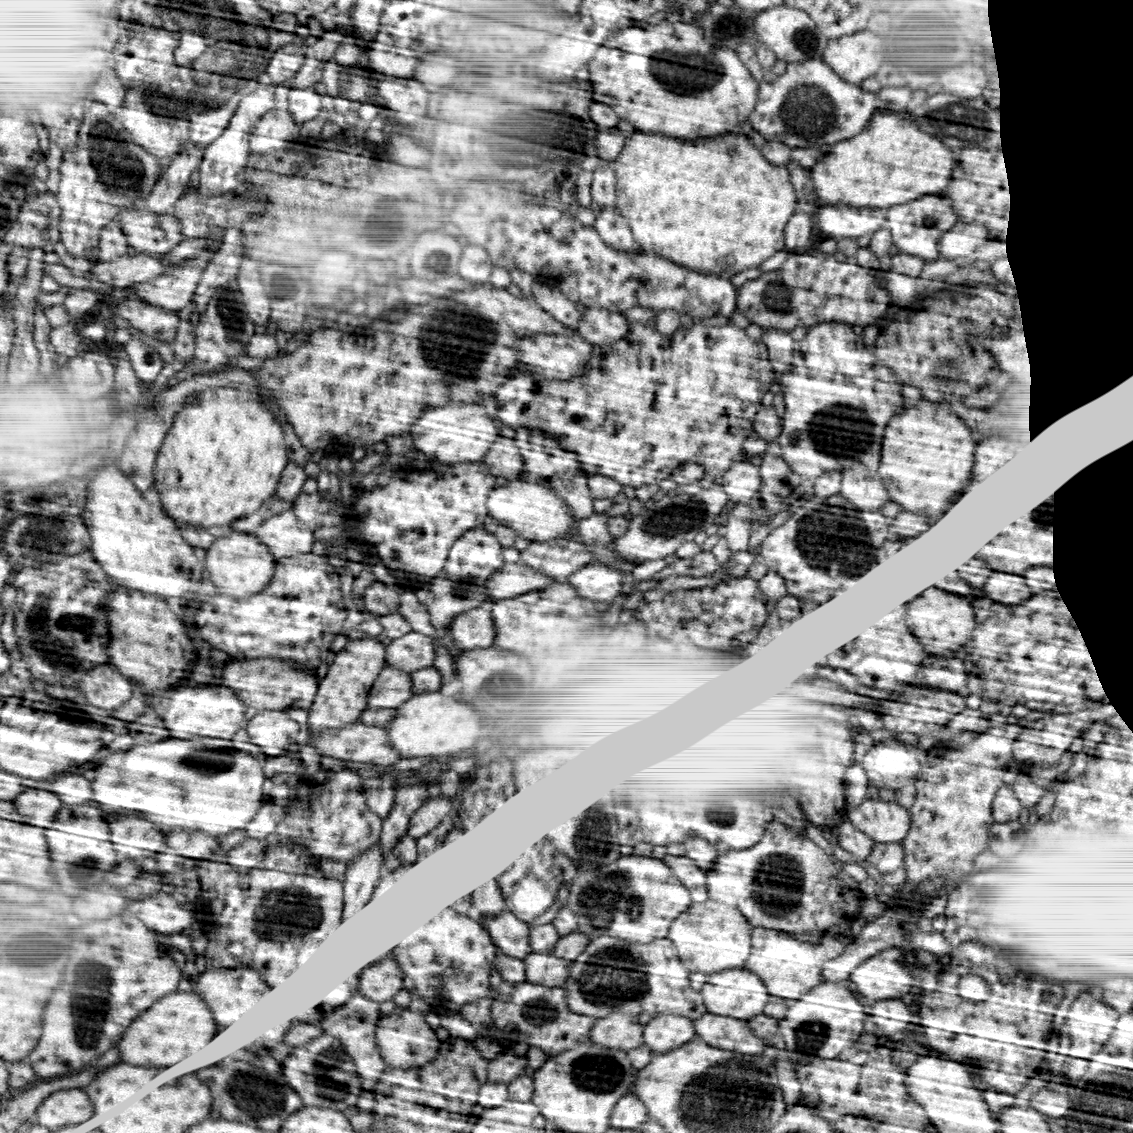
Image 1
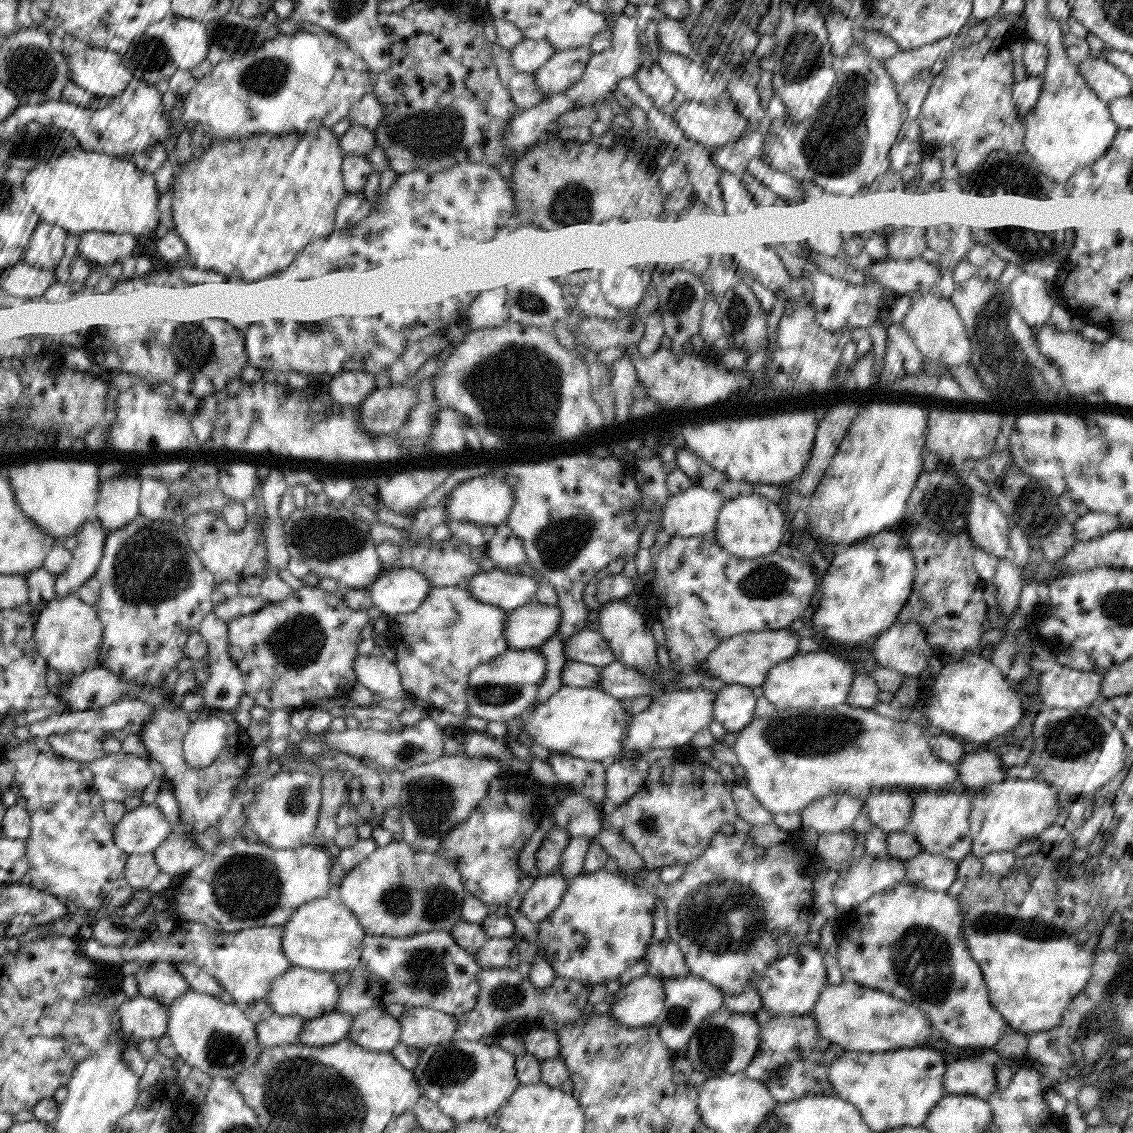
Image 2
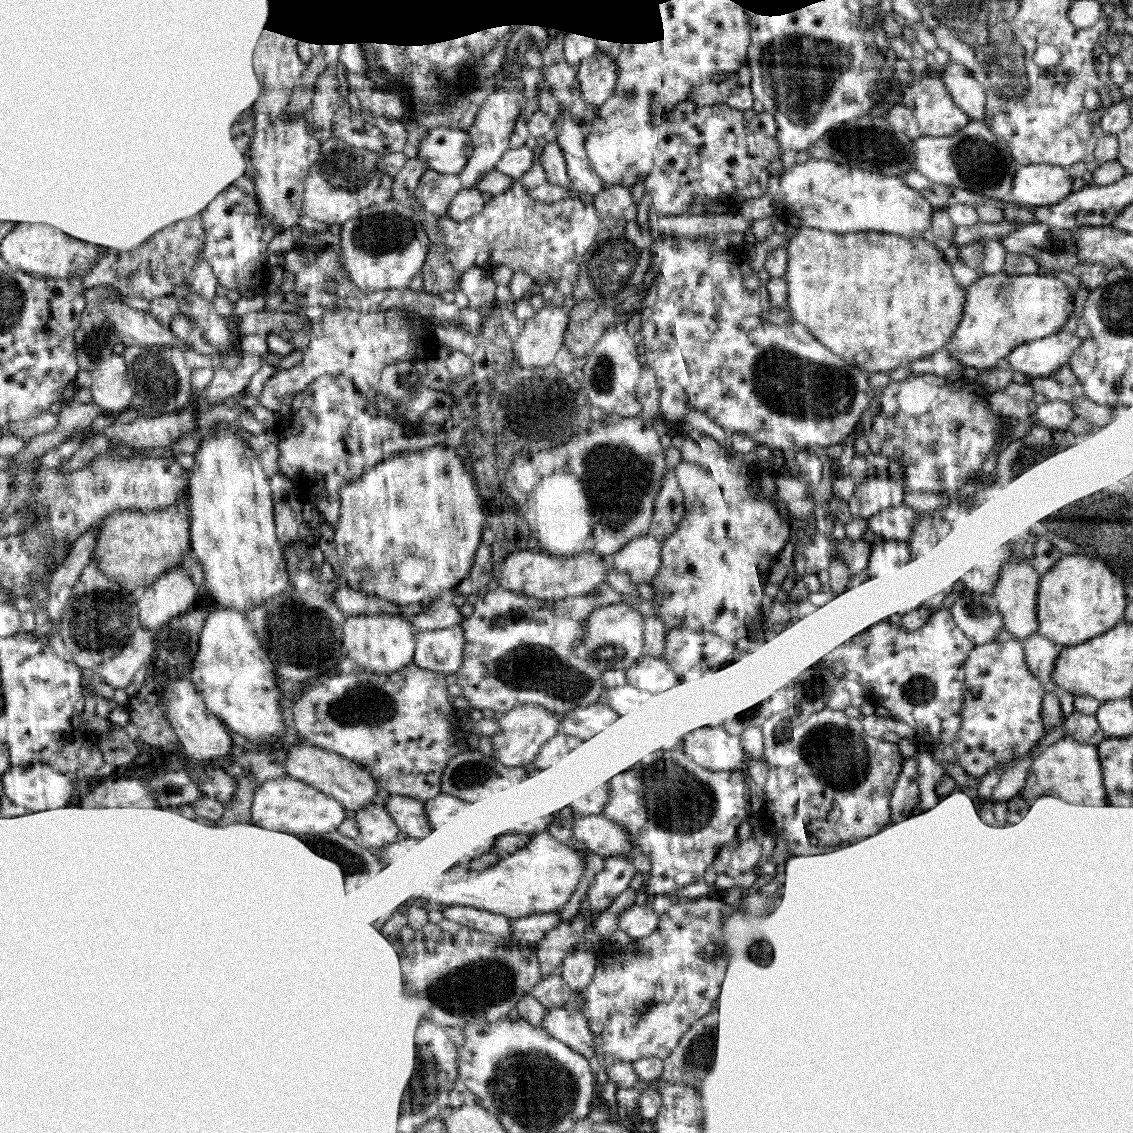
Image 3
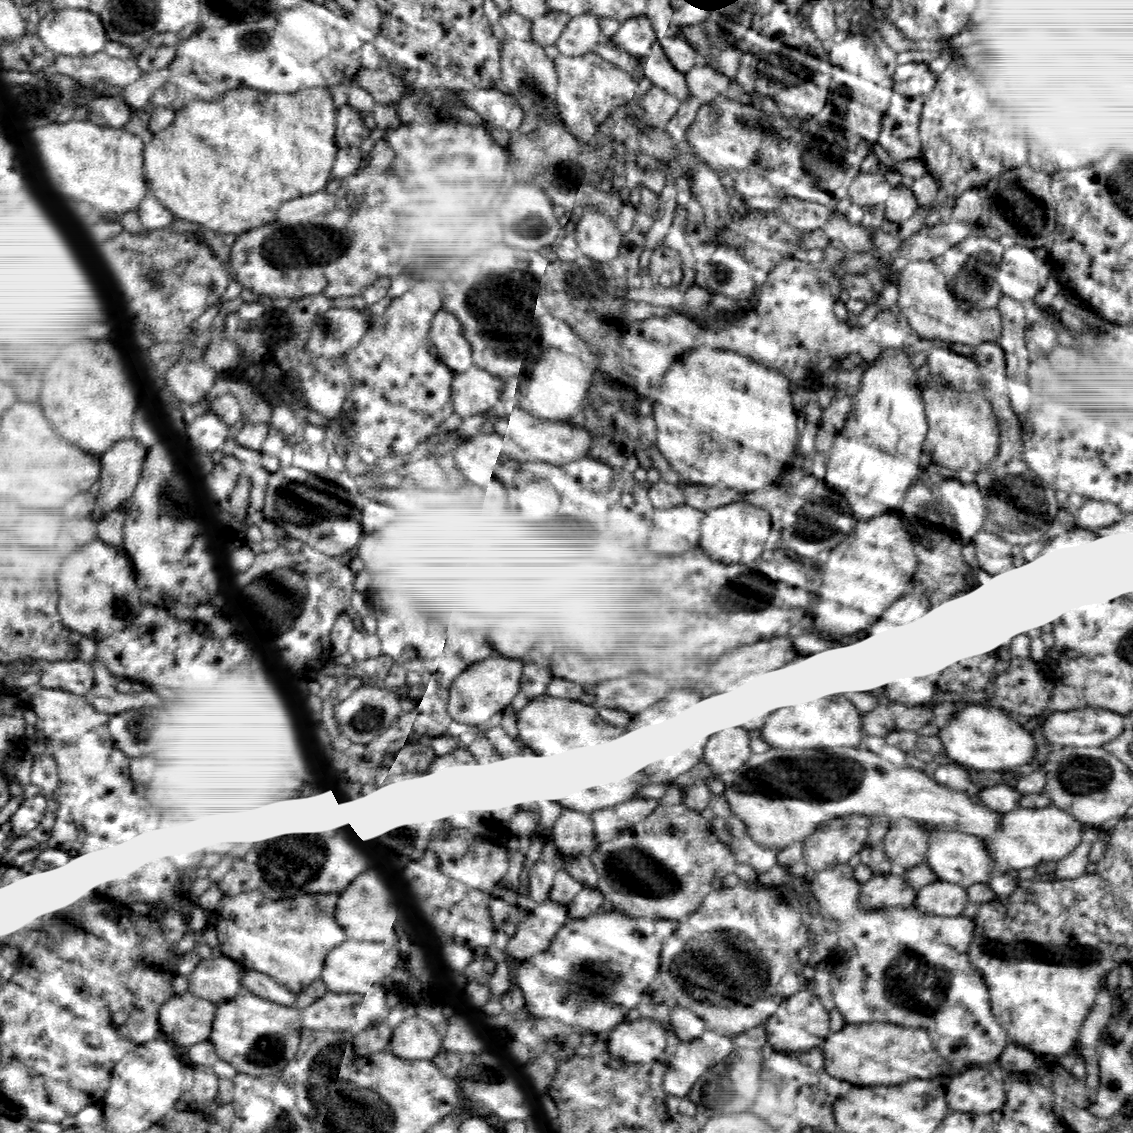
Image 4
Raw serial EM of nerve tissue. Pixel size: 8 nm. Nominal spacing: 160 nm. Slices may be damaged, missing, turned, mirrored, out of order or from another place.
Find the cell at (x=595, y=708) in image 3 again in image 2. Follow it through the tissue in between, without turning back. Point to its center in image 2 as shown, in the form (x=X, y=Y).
(x=503, y=589)

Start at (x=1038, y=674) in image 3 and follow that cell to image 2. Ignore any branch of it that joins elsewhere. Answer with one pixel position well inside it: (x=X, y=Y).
(x=90, y=540)

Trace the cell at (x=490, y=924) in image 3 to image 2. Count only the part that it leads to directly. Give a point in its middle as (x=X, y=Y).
(x=622, y=780)

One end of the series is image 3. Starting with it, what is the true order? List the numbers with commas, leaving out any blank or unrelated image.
3, 4, 2, 1

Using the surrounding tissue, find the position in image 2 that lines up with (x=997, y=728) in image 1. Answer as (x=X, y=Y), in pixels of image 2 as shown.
(x=12, y=750)

